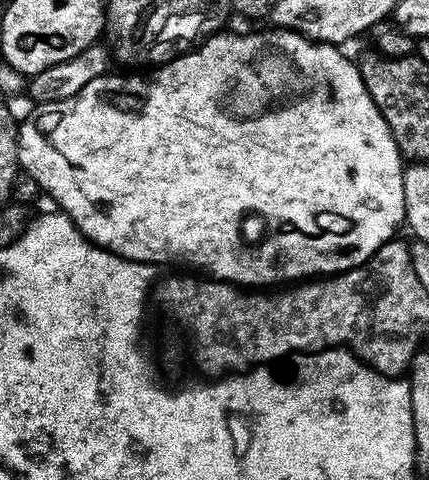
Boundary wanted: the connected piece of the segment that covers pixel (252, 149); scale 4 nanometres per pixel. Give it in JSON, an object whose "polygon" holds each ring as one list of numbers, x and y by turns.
{"polygon":[[271,26,271,27,268,27,268,29,269,29,269,30,268,30,268,32,243,32,243,33,241,33,241,34,240,34,240,36,238,36,238,34,237,34,237,33,235,33,235,32,227,32,227,31,228,31,228,30,220,30,220,31,218,31,218,32,216,32,216,33,215,33,215,35,214,35,214,36,209,36,209,37,207,37,207,39,206,39,206,40,204,40,204,41,203,41,203,43,202,43,202,44,200,44,200,45,198,45,198,47,196,47,196,48,195,48,195,49,194,49,194,50,192,50,192,51,190,51,190,52,184,52,184,53,182,53,182,54,180,54,180,55,178,55,178,56,176,56,176,57,175,57,175,59,174,59,174,60,170,60,170,62,168,62,168,63,167,63,167,64,161,64,161,65,158,65,158,67,156,67,156,68,155,68,155,69,154,69,154,71,152,71,152,72,155,72,155,73,153,73,153,74,152,74,152,76,139,76,139,75,143,75,143,74,127,74,127,75,131,75,131,76,113,76,113,74,106,74,106,75,104,75,104,76,101,76,101,77,97,77,97,78,94,78,94,79,93,79,93,80,92,80,92,81,91,81,91,82,89,82,89,84,88,84,88,85,87,85,87,86,85,86,85,87,84,87,84,88,83,88,83,89,81,89,81,90,78,90,78,91,77,91,77,94,73,94,73,96,72,96,72,97,71,97,71,98,65,98,65,100,64,100,64,101,53,101,53,102,52,102,52,103,51,103,51,104,44,104,44,105,42,105,42,107,40,107,40,108,39,108,39,109,38,109,38,111,39,111,39,113,37,113,37,114,36,114,36,116,35,116,35,117,33,117,33,118,32,118,32,120,27,120,27,121,25,121,25,122,24,122,24,121,22,121,22,123,20,123,20,124,19,124,19,166,20,166,20,169,22,169,22,171,23,171,23,172,24,172,24,173,27,173,27,174,28,174,28,175,30,175,30,176,31,176,31,177,33,177,33,179,35,179,35,180,36,180,36,181,37,181,37,182,38,182,38,183,39,183,39,187,40,187,40,188,41,188,41,189,42,189,42,191,43,191,43,192,44,192,44,193,46,193,46,195,47,195,47,196,48,196,48,194,49,194,49,195,51,195,51,196,52,196,52,198,53,198,53,199,55,199,55,200,56,200,56,202,57,202,57,203,59,203,59,204,56,204,56,205,57,205,57,208,58,208,58,211,61,211,61,212,64,212,64,214,66,214,66,215,67,215,67,216,68,216,68,218,70,218,70,220,72,220,72,222,73,222,73,223,75,223,75,224,76,224,76,226,77,226,77,227,79,227,79,229,80,229,80,230,81,230,81,234,82,234,82,235,83,235,83,237,85,237,85,238,86,238,86,239,87,239,87,240,92,240,92,242,94,242,94,244,97,244,97,245,99,245,99,247,100,247,100,248,105,248,105,249,107,249,107,251,108,251,108,252,116,252,116,254,117,254,117,255,118,255,118,256,124,256,124,257,125,257,125,259,127,259,127,260,136,260,136,261,137,261,137,262,141,262,141,263,142,263,142,264,149,264,149,265,152,265,152,266,160,266,160,265,159,265,159,264,188,264,188,266,189,266,189,267,191,267,191,268,188,268,188,269,191,269,191,270,198,270,198,271,199,271,199,272,200,272,200,273,203,273,203,274,210,274,210,275,211,275,211,276,212,276,212,277,214,277,214,279,216,279,216,280,218,280,218,281,220,281,220,282,230,282,230,283,231,283,231,284,232,284,232,285,235,285,235,286,247,286,247,285,243,285,243,284,279,284,279,283,281,283,281,282,282,282,282,280,295,280,295,281,291,281,291,282,299,282,299,281,302,281,302,280,303,280,303,279,304,279,304,278,319,278,319,277,322,277,322,276,323,276,323,275,324,275,324,274,338,274,338,273,340,273,340,272,348,272,348,270,350,270,350,269,351,269,351,268,358,268,358,267,359,267,359,265,361,265,361,264,366,264,366,262,367,262,367,259,368,259,368,258,370,258,370,257,371,257,371,255,372,255,372,254,374,254,374,253,375,253,375,252,376,252,376,250,378,250,378,248,380,248,380,247,381,247,381,245,382,245,382,244,386,244,386,243,387,243,387,241,388,241,388,240,390,240,390,239,392,239,392,237,394,237,394,236,395,236,395,235,396,235,396,233,398,233,398,232,395,232,395,231,397,231,397,230,398,230,398,228,399,228,399,224,400,224,400,228,401,228,401,225,402,225,402,224,403,224,403,223,404,223,404,220,405,220,405,190,404,190,404,189,403,189,403,169,404,169,404,167,405,167,405,160,404,160,404,157,402,157,402,156,400,156,400,155,399,155,399,147,397,147,397,146,396,146,396,145,395,145,395,139,394,139,394,138,393,138,393,134,392,134,392,133,391,133,391,127,390,127,390,126,388,126,388,125,387,125,387,123,386,123,386,122,385,122,385,118,384,118,384,117,383,117,383,115,382,115,382,114,381,114,381,110,377,110,377,106,376,106,376,105,375,105,375,103,374,103,374,102,373,102,373,98,372,98,372,97,371,97,371,95,370,95,370,94,369,94,369,90,368,90,368,89,367,89,367,87,366,87,366,86,365,86,365,82,364,82,364,81,363,81,363,79,362,79,362,78,361,78,361,74,360,74,360,73,359,73,359,65,358,65,358,63,356,63,356,61,355,61,355,60,354,60,354,59,353,59,353,60,352,60,352,61,351,61,351,60,350,60,350,58,349,58,349,57,347,57,347,56,346,56,346,54,345,54,345,53,343,53,343,50,340,50,340,49,339,49,339,48,338,48,338,47,336,47,336,45,334,45,334,44,321,44,321,43,319,43,319,41,318,41,318,40,310,40,310,38,308,38,308,37,307,37,307,36,302,36,302,34,301,34,301,33,299,33,299,32,293,32,293,31,291,31,291,29,289,29,289,28,276,28,276,27,274,27,274,26]]}

